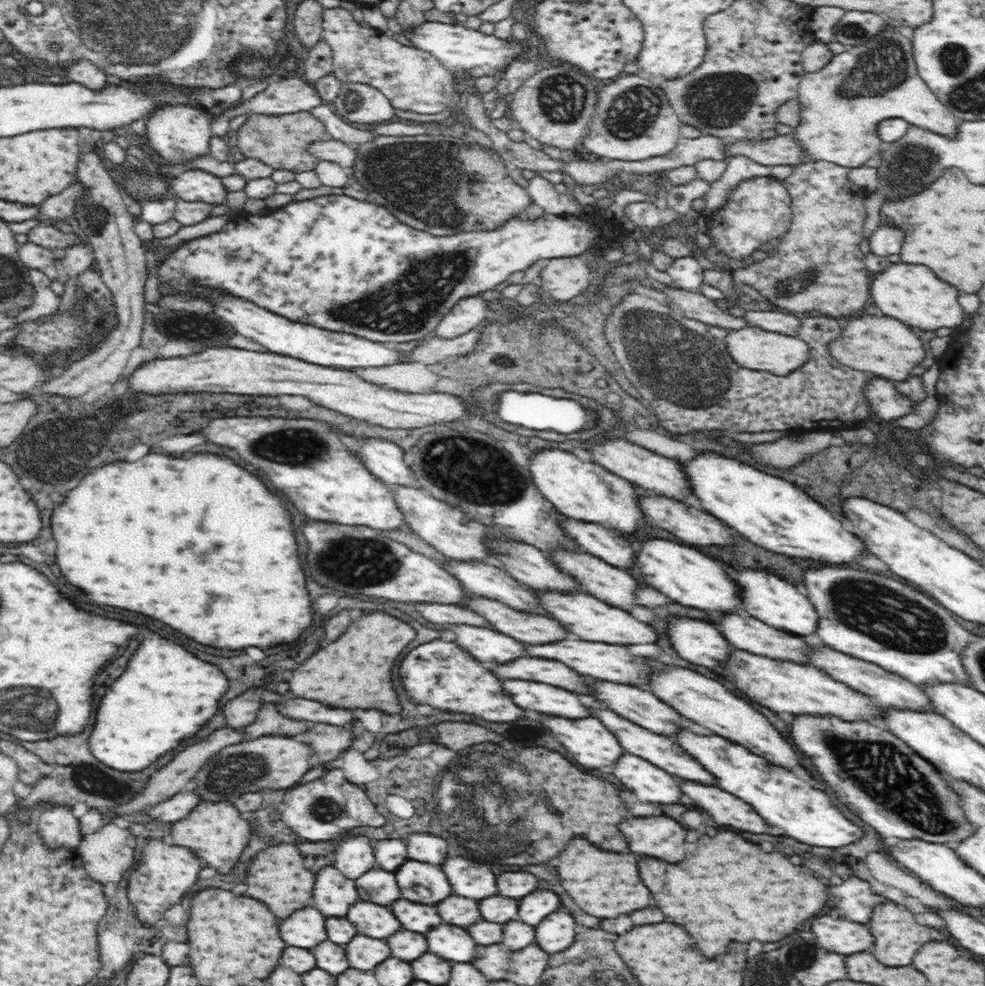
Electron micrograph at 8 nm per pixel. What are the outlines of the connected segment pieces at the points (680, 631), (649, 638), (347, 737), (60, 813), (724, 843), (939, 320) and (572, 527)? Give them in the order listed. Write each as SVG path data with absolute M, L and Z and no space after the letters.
M674 618L670 622L668 634L676 652L692 664L722 668L726 666L726 658L730 658L730 642L726 642L726 638L722 638L722 634L706 622Z
M536 591L539 602L542 602L544 610L558 618L562 626L566 626L570 632L578 634L582 640L590 642L606 642L606 644L654 644L658 640L658 634L652 626L636 620L632 614L612 608L606 602L600 602L598 598L588 593L570 593L560 591Z
M316 724L308 732L297 734L295 739L310 744L316 750L322 764L338 758L352 744L350 730L342 726L328 726L328 724Z
M54 804L46 808L37 821L39 836L50 849L77 848L82 842L79 818L72 813L72 805Z
M728 830L712 838L700 836L694 844L686 842L686 858L678 864L640 856L638 868L668 922L684 920L680 926L690 932L700 952L708 958L724 952L730 940L770 942L782 938L806 918L814 918L828 898L826 886L800 870L800 866L786 866L782 854L762 852L760 846Z
M891 263L886 272L872 277L868 293L869 300L882 310L882 314L910 326L918 326L920 330L952 328L964 318L964 310L958 304L958 290L936 278L928 266Z
M567 518L559 523L559 527L584 552L593 554L619 569L634 566L634 546L628 540L620 538L612 528Z

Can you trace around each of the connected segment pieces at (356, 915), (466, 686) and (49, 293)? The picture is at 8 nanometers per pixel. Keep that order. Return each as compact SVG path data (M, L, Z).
M356 902L348 910L348 920L354 924L358 934L370 938L388 938L400 930L400 922L394 918L390 908L372 902Z
M434 640L414 648L400 666L400 676L406 692L416 704L430 704L446 712L466 712L490 722L512 722L524 716L520 706L514 706L506 694L502 694L502 682L466 650L460 650L454 642Z
M34 268L29 270L30 280L35 288L35 295L32 306L22 309L15 317L14 325L19 325L25 321L34 321L40 316L46 316L58 308L60 297L52 291L50 287L51 279L48 275Z

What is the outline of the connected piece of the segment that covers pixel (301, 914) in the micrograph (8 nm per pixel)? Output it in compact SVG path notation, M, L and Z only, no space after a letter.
M316 908L296 910L290 918L280 922L280 936L288 946L314 948L328 938L324 920L326 918Z

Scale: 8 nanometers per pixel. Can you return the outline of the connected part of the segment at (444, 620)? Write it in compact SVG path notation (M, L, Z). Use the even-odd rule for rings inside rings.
M418 603L418 612L430 622L440 625L468 625L482 628L489 628L490 624L483 617L480 617L474 610L465 606L438 603Z

